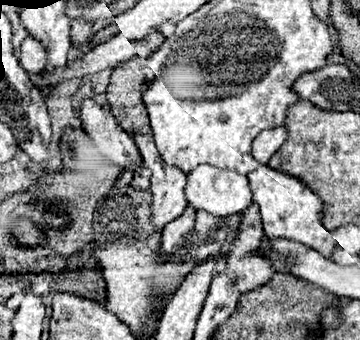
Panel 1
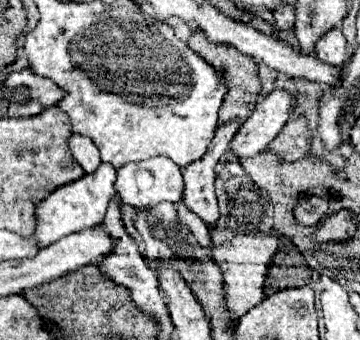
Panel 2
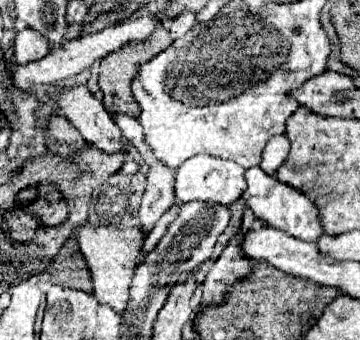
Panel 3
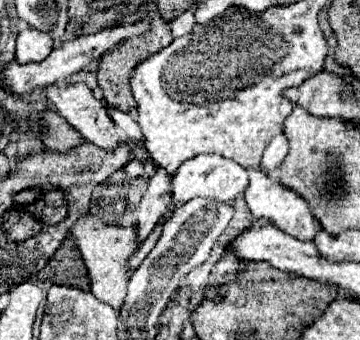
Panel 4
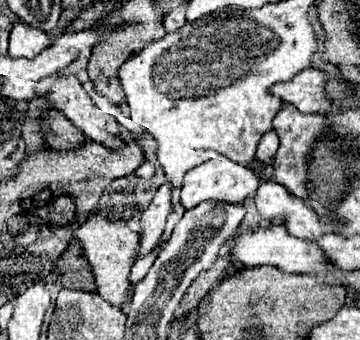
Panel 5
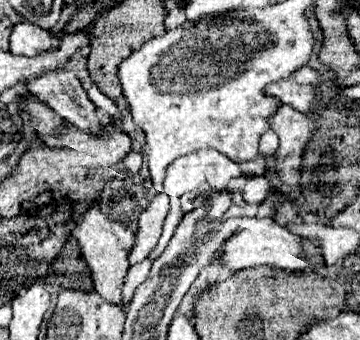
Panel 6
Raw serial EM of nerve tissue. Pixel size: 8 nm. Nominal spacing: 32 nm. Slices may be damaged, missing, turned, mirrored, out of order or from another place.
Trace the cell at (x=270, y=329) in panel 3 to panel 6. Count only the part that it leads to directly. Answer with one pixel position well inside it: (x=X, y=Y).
(x=257, y=315)

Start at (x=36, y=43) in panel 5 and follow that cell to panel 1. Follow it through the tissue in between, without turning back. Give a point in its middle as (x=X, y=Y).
(x=33, y=57)

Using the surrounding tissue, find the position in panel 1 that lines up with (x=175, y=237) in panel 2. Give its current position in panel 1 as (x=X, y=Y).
(x=191, y=244)

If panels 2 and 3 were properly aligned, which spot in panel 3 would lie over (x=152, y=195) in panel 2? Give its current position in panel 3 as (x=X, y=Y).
(x=207, y=195)

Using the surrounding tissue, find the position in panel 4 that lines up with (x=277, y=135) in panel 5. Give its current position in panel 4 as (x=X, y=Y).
(x=285, y=139)

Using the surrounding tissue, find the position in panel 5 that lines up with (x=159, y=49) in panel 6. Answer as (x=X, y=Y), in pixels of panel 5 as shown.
(x=159, y=50)

